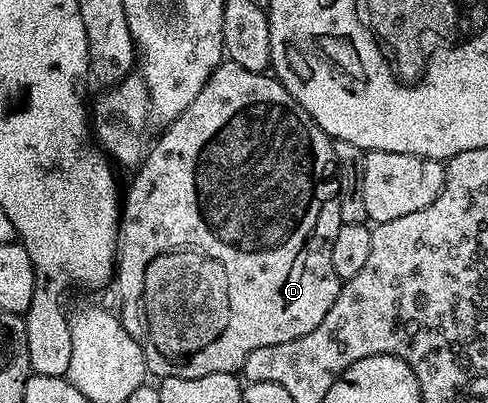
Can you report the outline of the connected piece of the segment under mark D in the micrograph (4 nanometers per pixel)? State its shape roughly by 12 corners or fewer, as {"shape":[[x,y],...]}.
{"shape":[[223,60],[120,209],[155,378],[237,374],[343,282],[334,141]]}

